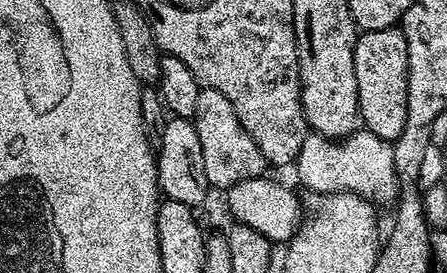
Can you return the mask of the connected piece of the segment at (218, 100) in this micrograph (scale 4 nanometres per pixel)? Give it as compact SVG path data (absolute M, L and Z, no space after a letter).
M201 90L191 120L199 135L199 144L203 147L203 171L207 171L207 179L214 190L228 191L243 180L260 178L265 173L267 162L264 155L259 151L259 147L255 147L255 139L251 139L251 135L247 135L247 131L239 123L235 115L235 107L231 107L231 103L223 95L219 95L219 91Z

